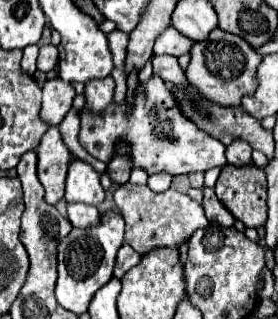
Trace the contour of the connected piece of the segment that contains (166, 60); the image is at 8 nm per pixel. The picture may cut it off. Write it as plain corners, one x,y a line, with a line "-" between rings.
155,55
153,57
153,73
163,77
165,81
171,81
173,85
179,85
179,89
183,89
183,85
189,85
187,77
185,77
185,71
179,67
175,57
169,57
169,55
157,57

